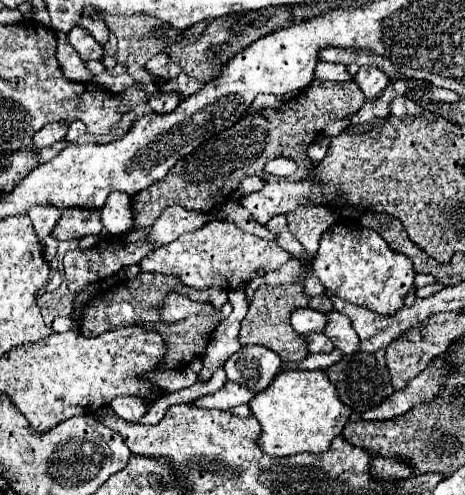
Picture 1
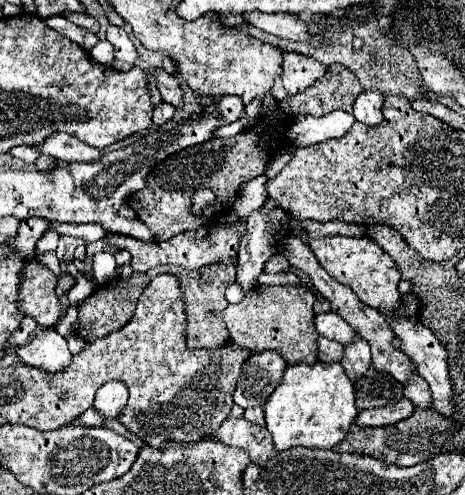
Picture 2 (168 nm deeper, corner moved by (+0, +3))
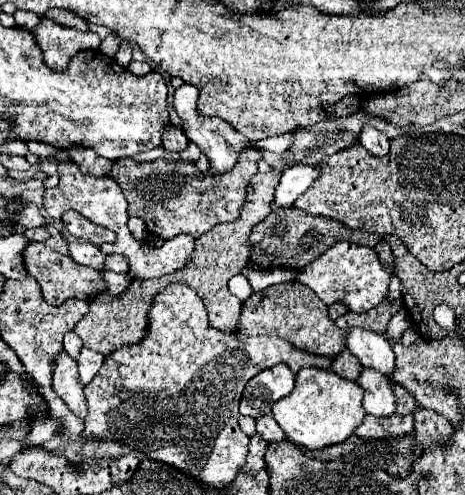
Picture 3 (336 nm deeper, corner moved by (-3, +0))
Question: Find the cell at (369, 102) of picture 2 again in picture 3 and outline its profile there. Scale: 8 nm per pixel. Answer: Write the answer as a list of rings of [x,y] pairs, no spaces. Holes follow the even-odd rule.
[[[364,125],[362,127],[362,131],[360,131],[360,143],[368,151],[372,151],[372,155],[378,155],[378,157],[386,155],[388,149],[390,149],[390,139],[382,131],[378,131],[374,125]]]

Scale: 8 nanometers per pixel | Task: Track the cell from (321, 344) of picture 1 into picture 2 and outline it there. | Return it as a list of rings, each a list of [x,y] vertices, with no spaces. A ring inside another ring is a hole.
[[[319,338],[319,362],[339,362],[341,356],[343,356],[343,344],[337,344],[337,342],[329,342],[327,338]]]

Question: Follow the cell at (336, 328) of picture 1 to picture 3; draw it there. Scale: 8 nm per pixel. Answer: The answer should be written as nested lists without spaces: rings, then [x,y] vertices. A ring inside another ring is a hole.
[[[362,367],[356,383],[366,391],[362,401],[366,413],[386,417],[396,411],[396,397],[390,389],[390,381],[380,371]]]

